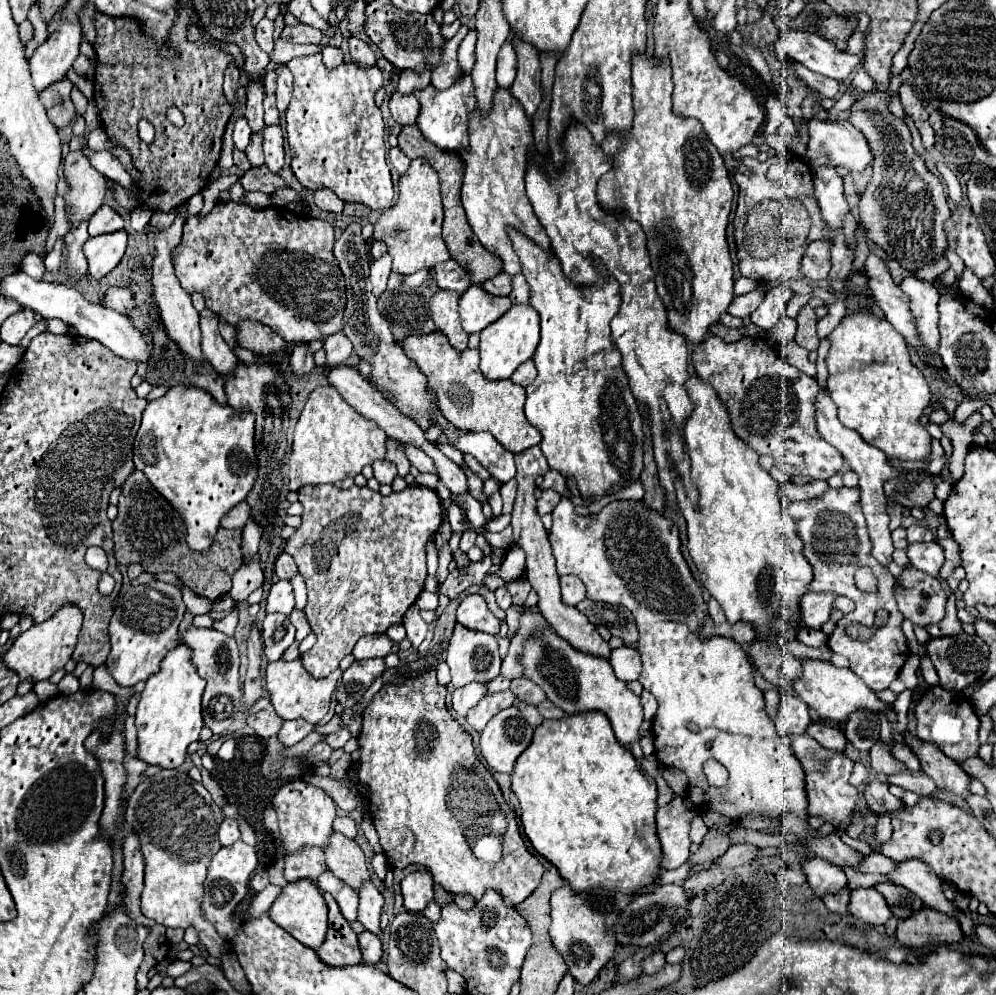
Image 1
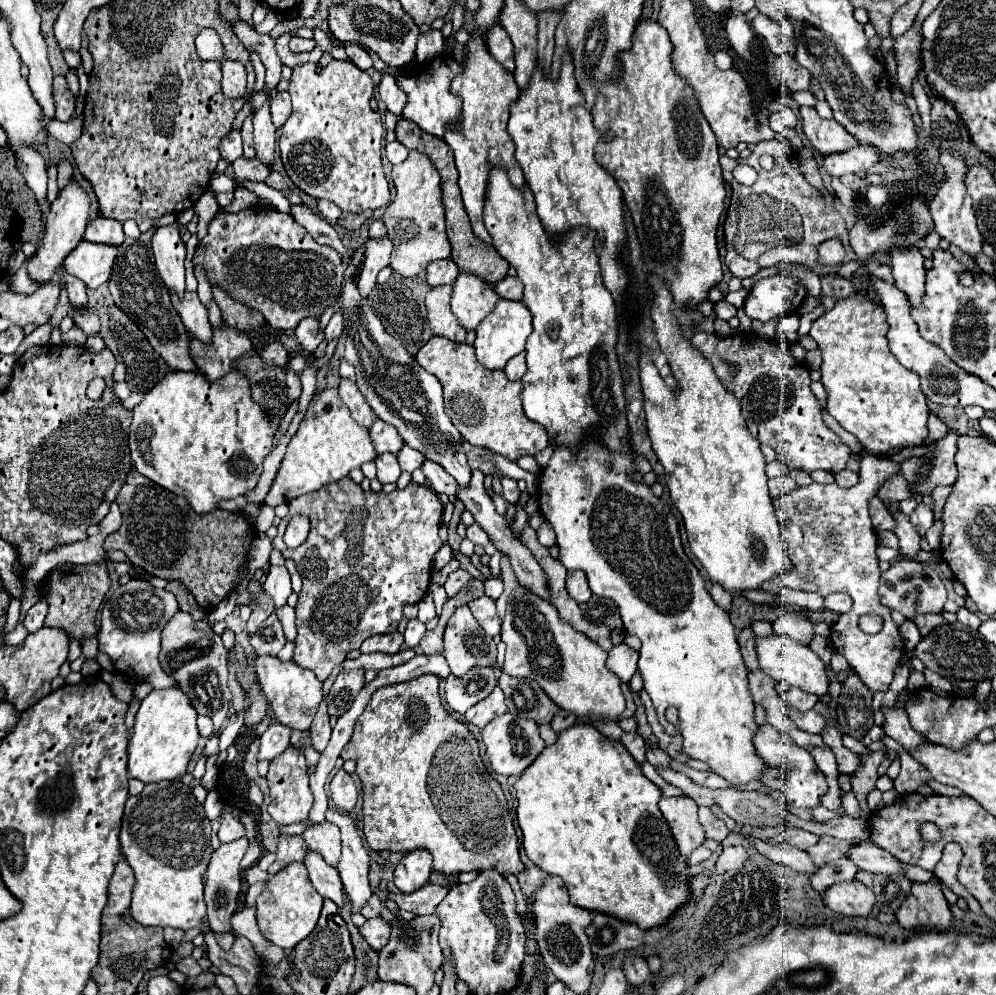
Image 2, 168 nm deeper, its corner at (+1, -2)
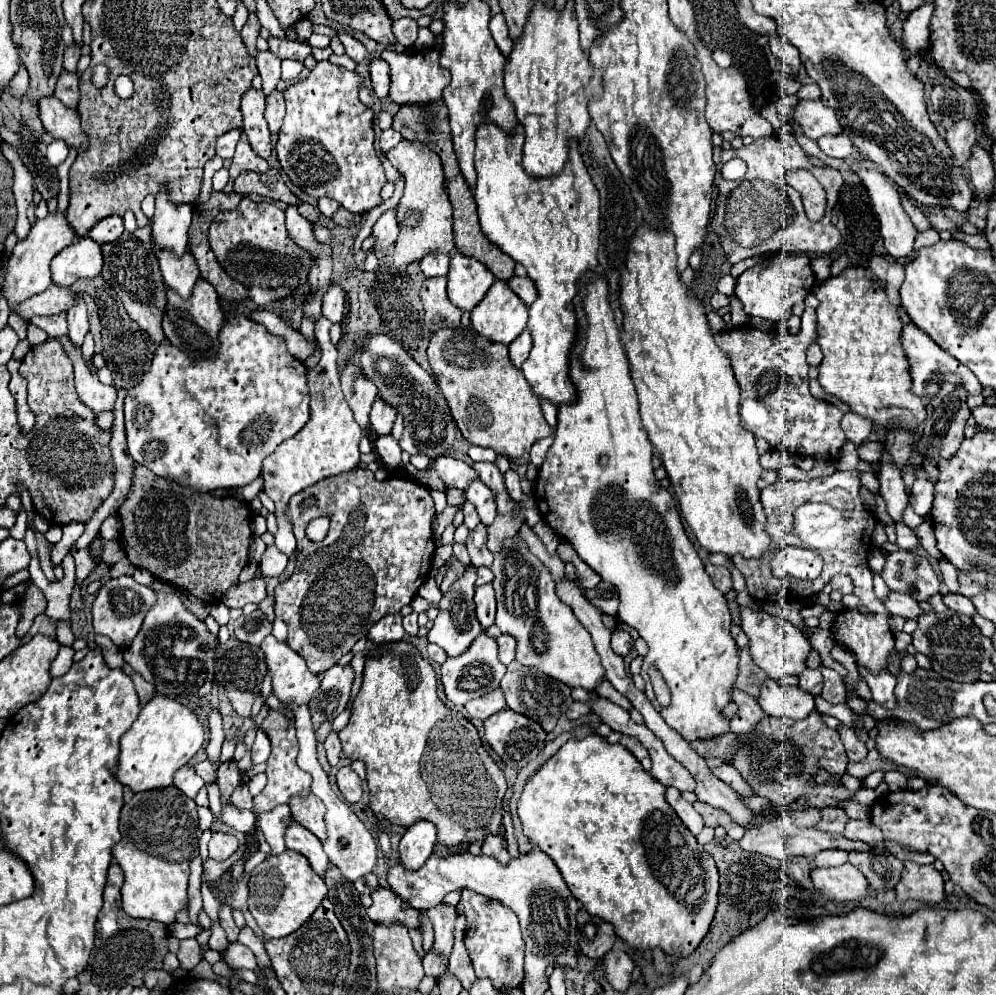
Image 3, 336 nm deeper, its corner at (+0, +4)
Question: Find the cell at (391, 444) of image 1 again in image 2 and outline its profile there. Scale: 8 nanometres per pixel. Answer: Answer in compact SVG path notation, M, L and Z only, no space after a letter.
M375 420L375 424L371 426L371 440L373 440L377 454L391 452L391 454L397 456L399 450L403 448L403 444L405 444L401 440L401 436L397 434L397 430L391 428L389 424L385 424L383 420Z

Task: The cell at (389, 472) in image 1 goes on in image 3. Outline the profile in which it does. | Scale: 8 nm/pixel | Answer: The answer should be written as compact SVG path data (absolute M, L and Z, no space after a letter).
M388 434L388 438L378 438L374 442L374 450L380 456L380 460L384 462L384 466L398 468L398 464L400 464L400 452L402 450L400 450L398 442L390 434Z

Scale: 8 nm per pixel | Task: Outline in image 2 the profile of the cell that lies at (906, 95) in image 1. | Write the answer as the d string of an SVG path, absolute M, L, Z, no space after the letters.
M915 26L903 34L901 38L895 40L895 52L897 52L897 60L899 60L899 78L897 78L897 84L899 88L905 92L905 96L913 96L913 90L911 90L911 82L919 70L919 58L921 58L921 40L923 40L923 34L915 30Z

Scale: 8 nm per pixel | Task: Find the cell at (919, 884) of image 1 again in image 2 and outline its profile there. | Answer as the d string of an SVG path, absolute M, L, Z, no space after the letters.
M871 840L867 842L859 842L855 844L847 856L861 868L873 874L901 874L905 876L905 864L901 860L895 860L895 856L891 856L889 852L877 848Z

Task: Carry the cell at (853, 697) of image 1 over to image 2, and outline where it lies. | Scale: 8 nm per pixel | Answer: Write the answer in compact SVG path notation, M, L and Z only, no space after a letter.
M775 634L771 638L759 638L757 636L757 658L759 658L761 670L765 674L769 674L771 678L775 678L777 682L797 686L803 692L815 694L819 698L829 694L829 684L831 682L829 682L829 676L827 676L827 666L809 646L803 646L803 644L791 640L785 634Z

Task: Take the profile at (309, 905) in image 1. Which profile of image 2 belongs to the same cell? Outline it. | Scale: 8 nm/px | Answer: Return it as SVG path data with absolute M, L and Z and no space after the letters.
M301 862L289 864L287 868L283 868L281 872L277 872L267 880L267 888L257 898L257 922L261 934L269 942L283 948L285 952L291 952L301 940L305 940L313 932L319 920L321 906L323 906L323 898L319 896L319 892L315 892L307 876L305 864Z

